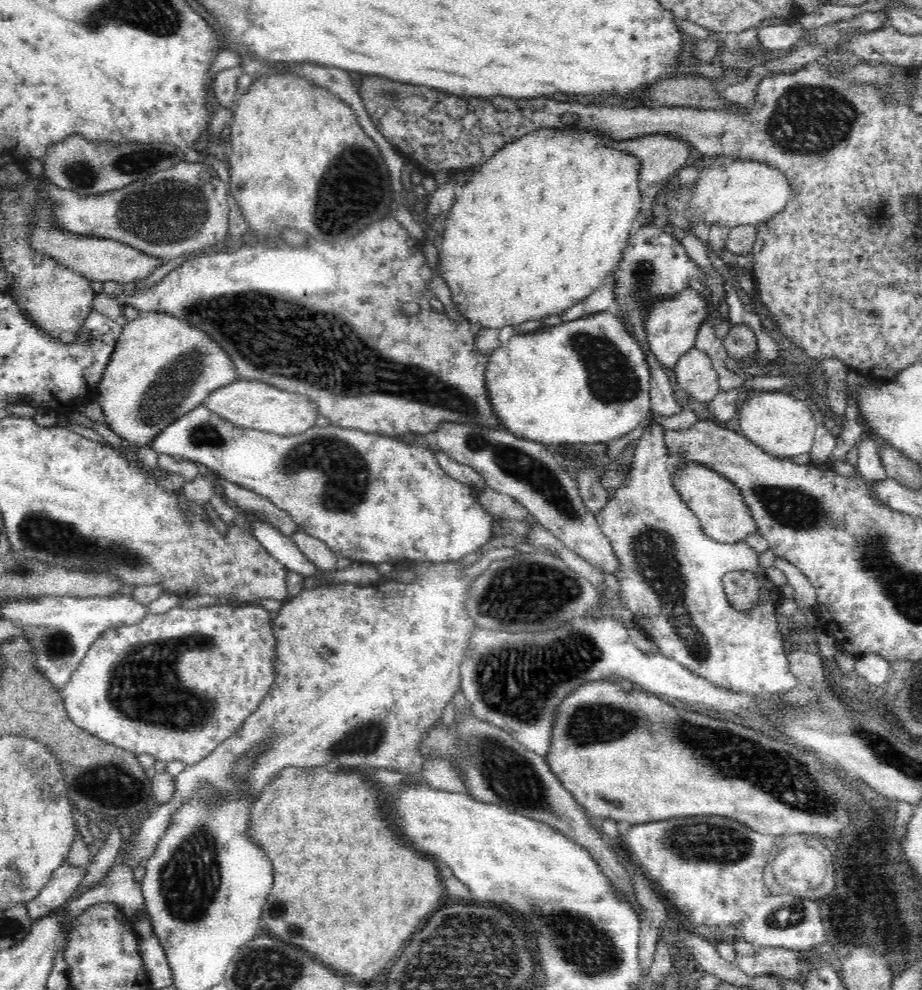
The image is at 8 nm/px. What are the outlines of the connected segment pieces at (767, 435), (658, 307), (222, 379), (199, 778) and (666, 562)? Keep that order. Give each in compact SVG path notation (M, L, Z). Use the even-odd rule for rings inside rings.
M773 391L759 392L755 397L747 399L738 413L740 433L762 447L769 455L780 459L791 458L812 450L819 422L814 419L809 405L802 400Z
M693 288L682 290L676 298L656 300L648 308L648 316L644 318L646 337L650 350L657 356L662 365L674 371L680 356L695 346L698 327L710 312L708 301L704 300Z
M143 311L123 326L95 401L103 409L106 424L114 433L138 447L145 447L150 446L152 440L179 416L201 406L214 390L237 380L232 359L220 343L213 342L212 336L170 313Z
M422 561L417 567L412 568L415 572L414 582L407 583L395 583L382 582L376 585L370 585L367 587L361 587L352 583L340 583L334 586L320 585L314 588L304 589L298 593L294 598L288 602L284 602L282 608L278 612L278 616L272 622L272 629L274 629L274 637L276 648L276 680L274 684L270 686L270 692L264 696L264 700L259 704L258 710L253 712L242 725L239 731L236 731L229 739L226 739L222 744L219 744L214 752L211 752L206 758L199 760L196 764L187 765L186 768L175 779L175 791L169 801L164 804L156 806L152 809L150 814L146 814L143 818L139 819L137 827L134 829L134 833L130 836L128 841L123 845L123 850L119 857L119 863L128 865L132 868L132 871L136 870L140 865L146 865L151 857L155 854L155 849L158 847L158 840L168 832L170 824L172 824L172 814L176 812L176 808L180 808L182 804L186 804L196 788L207 782L211 784L219 796L227 794L229 798L232 796L238 796L240 789L238 785L234 783L232 779L232 768L234 764L246 756L246 752L250 748L256 748L261 746L263 748L261 753L255 760L255 765L249 772L247 780L247 786L249 786L249 792L254 794L253 802L258 800L258 795L262 790L266 788L266 784L270 784L270 780L282 770L282 768L288 768L295 766L296 768L316 768L316 766L323 766L324 768L330 768L330 772L336 772L340 766L352 766L352 768L368 768L394 770L394 772L402 772L404 774L418 775L423 769L423 758L420 755L420 744L422 744L422 736L426 736L432 728L436 727L436 724L442 719L442 712L444 708L453 701L456 692L460 690L460 664L466 656L466 650L471 646L472 632L474 632L474 619L468 615L468 609L466 609L466 596L470 592L470 586L474 584L474 579L464 579L464 572L466 572L466 566L461 566L458 561L450 561L443 563L431 563L430 561Z
M650 412L649 419L652 421L652 424L650 424L648 428L644 428L642 437L638 441L632 458L632 464L630 464L632 470L630 470L628 480L622 484L622 488L616 490L615 494L609 498L606 507L596 516L598 525L600 525L603 533L608 537L610 544L612 544L614 555L618 556L618 572L616 572L616 577L618 577L618 583L620 583L620 586L618 586L618 595L620 595L621 606L627 607L628 610L633 612L634 624L644 629L644 631L655 640L660 654L682 664L682 666L688 668L691 673L706 678L707 681L710 681L710 683L716 685L716 687L736 693L762 695L768 692L786 692L791 688L800 686L797 682L797 678L790 672L788 659L784 654L783 637L780 631L778 631L774 602L771 602L771 600L767 598L769 590L767 590L767 588L762 588L762 590L760 590L760 600L758 600L758 606L756 606L756 608L750 608L750 610L746 610L746 612L740 612L739 610L734 610L734 608L730 606L725 588L723 587L723 576L727 572L747 570L756 573L758 577L764 577L766 576L766 568L761 567L761 564L758 562L758 553L756 553L746 541L734 544L721 543L710 539L710 537L704 533L704 529L702 529L702 525L700 525L700 519L690 511L690 508L682 501L681 495L672 484L670 458L668 456L668 451L666 451L665 429L658 421L653 420L656 415L658 414Z

